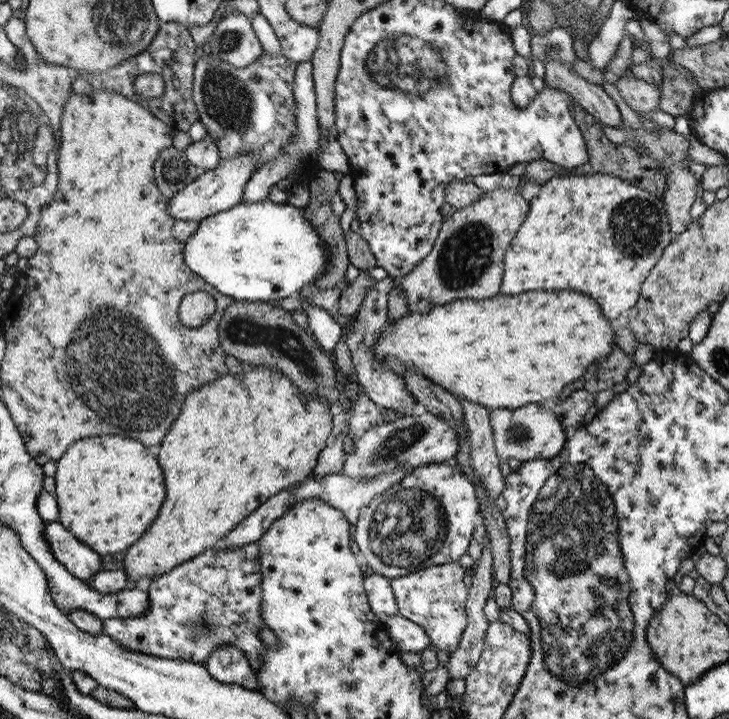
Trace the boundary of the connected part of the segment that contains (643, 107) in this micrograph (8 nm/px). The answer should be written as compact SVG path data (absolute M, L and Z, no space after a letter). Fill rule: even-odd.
M624 76L616 82L616 88L622 100L636 112L658 111L658 103L662 97L662 87L645 82L642 79L630 79Z

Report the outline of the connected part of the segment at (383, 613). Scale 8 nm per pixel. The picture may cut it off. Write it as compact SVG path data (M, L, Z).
M376 573L366 575L364 586L370 608L374 613L382 618L399 614L397 600L388 577Z

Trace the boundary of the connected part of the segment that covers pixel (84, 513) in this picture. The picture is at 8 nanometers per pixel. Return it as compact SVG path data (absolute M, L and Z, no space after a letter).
M100 435L84 438L69 446L69 450L56 463L54 496L58 505L58 521L73 531L73 534L93 547L98 554L105 556L116 552L125 552L148 530L156 520L160 506L166 498L164 474L156 456L130 438L122 436Z

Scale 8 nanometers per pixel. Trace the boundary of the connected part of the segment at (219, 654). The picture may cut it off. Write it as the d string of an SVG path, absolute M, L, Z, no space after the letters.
M221 646L204 662L205 668L218 681L234 683L256 691L255 672L245 652L237 646Z

